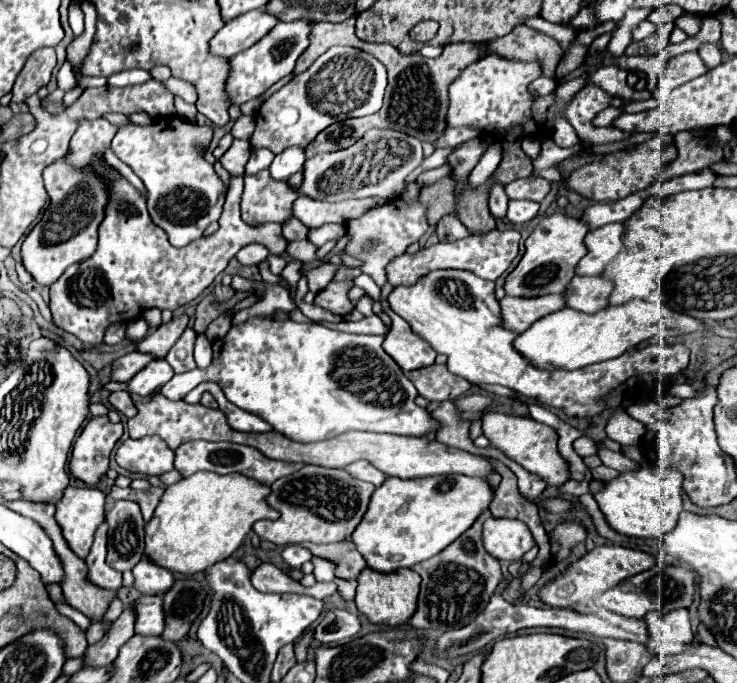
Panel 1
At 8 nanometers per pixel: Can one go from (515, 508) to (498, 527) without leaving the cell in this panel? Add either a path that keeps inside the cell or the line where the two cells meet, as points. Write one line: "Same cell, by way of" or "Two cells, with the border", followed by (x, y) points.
Two cells, with the border (491, 517), (516, 519), (520, 520), (520, 522), (525, 522), (526, 526), (528, 526), (530, 532), (533, 534), (534, 540), (537, 542), (537, 544)

